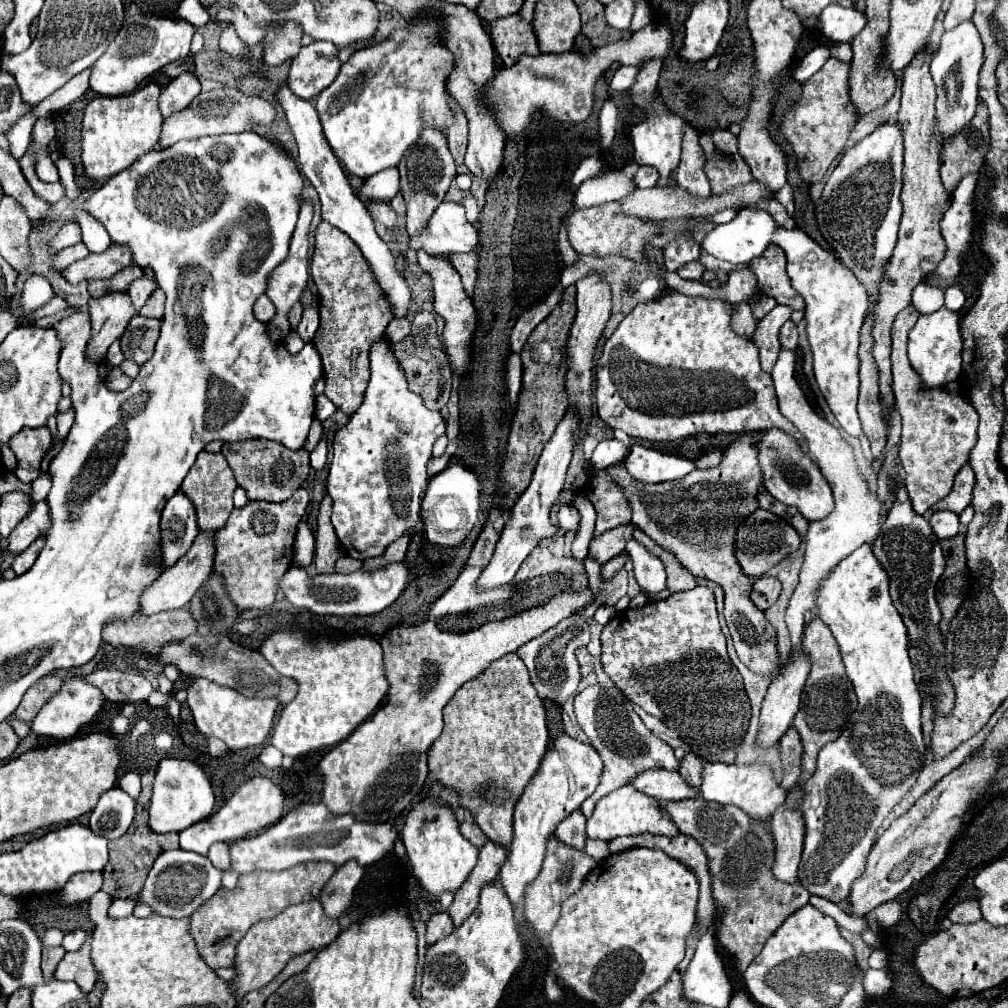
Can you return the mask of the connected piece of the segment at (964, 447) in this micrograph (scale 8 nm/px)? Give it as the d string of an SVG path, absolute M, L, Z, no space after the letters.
M907 306L893 322L891 338L893 338L893 394L895 408L899 410L903 422L903 434L899 444L899 460L905 468L905 488L909 492L913 510L917 514L925 514L935 502L943 500L951 488L953 478L959 468L969 460L969 452L977 442L977 412L973 406L961 396L951 394L945 388L941 390L925 390L921 386L919 374L909 366L905 344L907 332L920 316L913 306Z

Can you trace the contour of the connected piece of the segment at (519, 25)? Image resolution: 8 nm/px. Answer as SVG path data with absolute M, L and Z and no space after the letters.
M519 14L491 22L491 40L505 66L511 66L521 54L539 54L533 26L523 22Z

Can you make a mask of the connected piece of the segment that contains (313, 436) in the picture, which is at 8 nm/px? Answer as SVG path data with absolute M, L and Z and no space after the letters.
M315 418L311 424L308 437L305 442L305 450L307 450L309 453L313 452L313 448L315 448L315 446L317 446L317 442L321 440L323 431L324 429L322 423Z

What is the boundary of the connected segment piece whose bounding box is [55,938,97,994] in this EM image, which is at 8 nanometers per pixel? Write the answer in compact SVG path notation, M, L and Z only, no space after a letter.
M91 938L83 944L81 950L77 952L67 952L63 956L63 960L59 962L57 966L57 972L55 972L55 978L57 980L73 980L79 984L79 988L89 994L91 988L95 986L95 968L91 964L91 958L89 958L89 952L91 952Z

